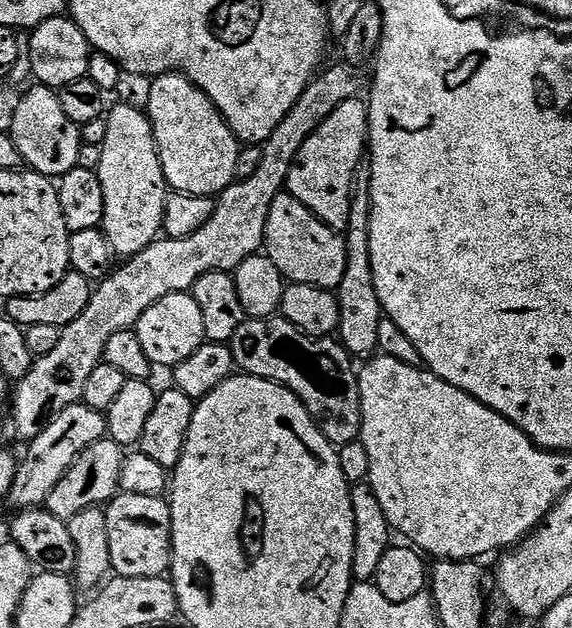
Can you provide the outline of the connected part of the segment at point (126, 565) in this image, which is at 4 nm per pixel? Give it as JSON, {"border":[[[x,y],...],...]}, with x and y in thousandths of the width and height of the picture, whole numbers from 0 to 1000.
{"border":[[[206,783],[182,806],[187,854],[194,863],[194,906],[206,919],[264,922],[297,911],[302,896],[302,841],[294,796],[287,790],[229,788]]]}

